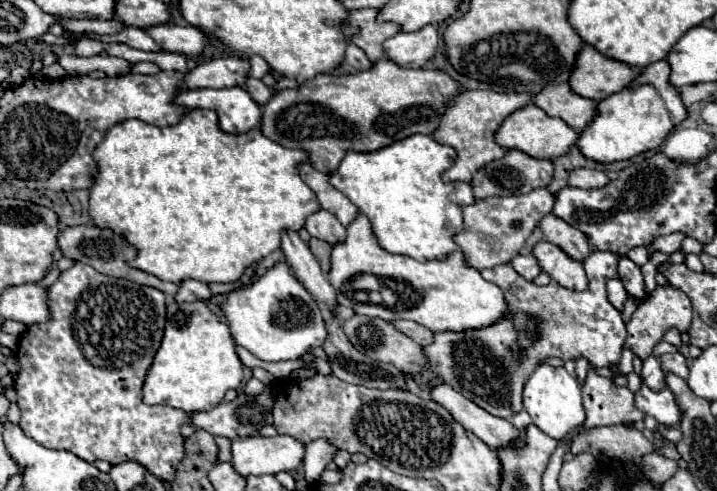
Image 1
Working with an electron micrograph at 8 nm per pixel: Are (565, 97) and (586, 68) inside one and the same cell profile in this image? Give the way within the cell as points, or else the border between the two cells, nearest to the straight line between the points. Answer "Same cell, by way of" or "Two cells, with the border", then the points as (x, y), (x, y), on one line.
Two cells, with the border (568, 83), (571, 85), (571, 88), (577, 94), (579, 94), (579, 96), (591, 98), (591, 100), (596, 100), (598, 103)

